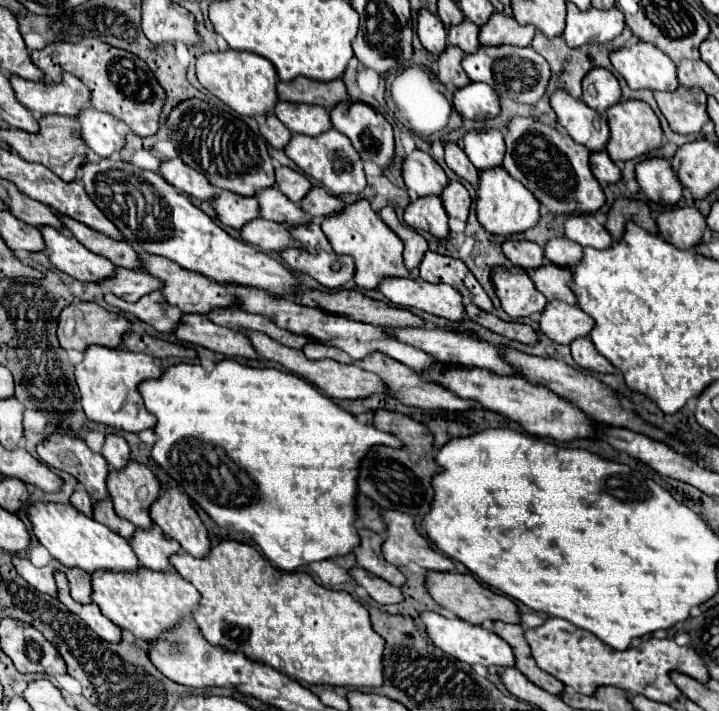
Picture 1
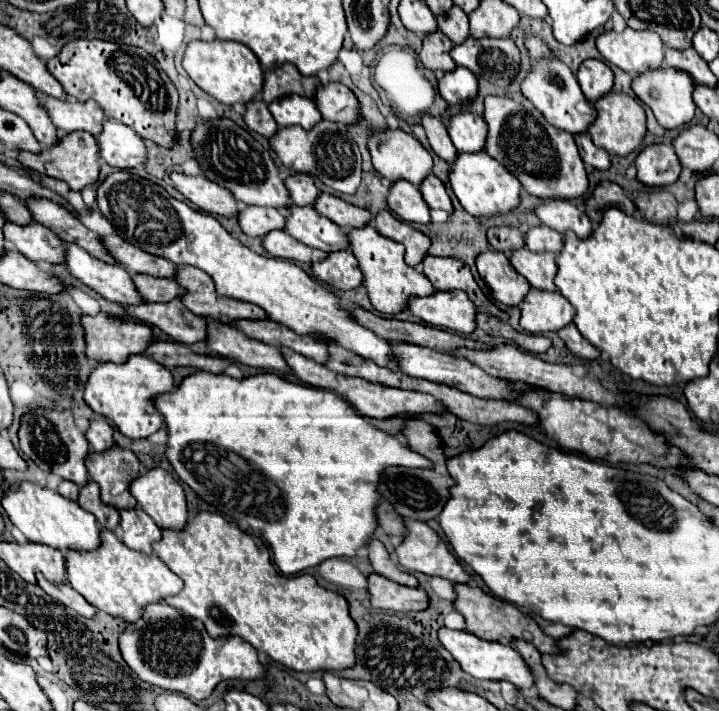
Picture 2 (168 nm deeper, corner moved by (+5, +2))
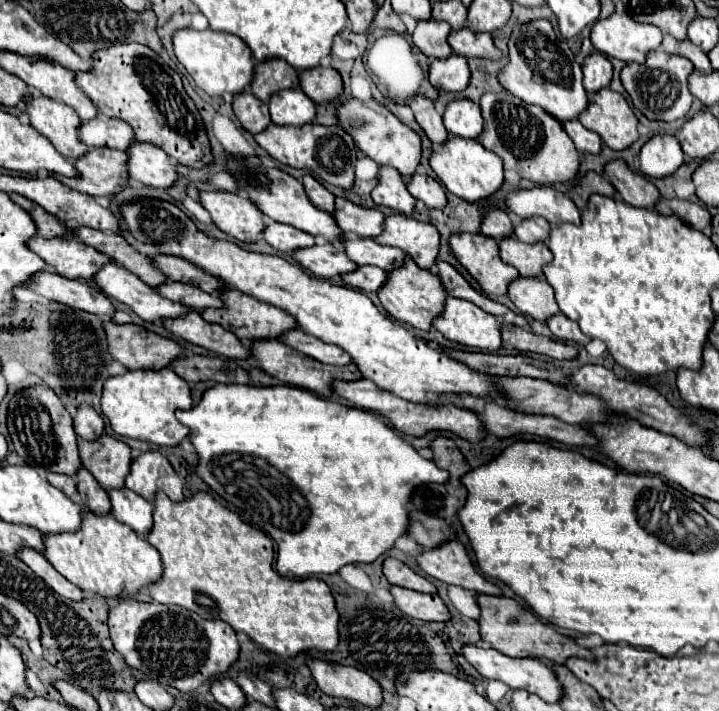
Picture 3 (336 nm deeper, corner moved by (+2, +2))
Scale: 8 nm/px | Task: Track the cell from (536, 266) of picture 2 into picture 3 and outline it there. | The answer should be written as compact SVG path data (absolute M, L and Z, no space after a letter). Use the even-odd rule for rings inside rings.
M515 237L499 241L499 255L523 277L543 275L543 267L551 263L551 251L545 243L521 243Z

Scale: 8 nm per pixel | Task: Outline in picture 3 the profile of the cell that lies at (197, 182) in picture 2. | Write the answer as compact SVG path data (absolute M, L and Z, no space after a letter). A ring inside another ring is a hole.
M211 191L201 193L201 203L223 233L235 237L239 243L259 241L265 229L263 213L249 199L243 199L235 193Z

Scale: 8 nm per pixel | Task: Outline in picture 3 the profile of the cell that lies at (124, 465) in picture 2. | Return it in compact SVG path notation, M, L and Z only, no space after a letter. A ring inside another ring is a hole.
M103 433L95 441L77 439L77 445L83 467L93 473L93 477L105 491L123 487L123 481L131 467L129 445L107 433Z

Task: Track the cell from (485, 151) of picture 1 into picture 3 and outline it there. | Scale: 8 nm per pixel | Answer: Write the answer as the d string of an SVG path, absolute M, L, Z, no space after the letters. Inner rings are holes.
M459 97L447 103L443 113L443 123L451 135L465 137L465 139L477 139L483 131L483 117L477 103Z

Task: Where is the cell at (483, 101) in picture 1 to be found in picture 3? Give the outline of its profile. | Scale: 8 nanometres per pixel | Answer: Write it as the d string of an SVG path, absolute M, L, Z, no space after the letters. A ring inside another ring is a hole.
M449 55L447 59L433 59L429 63L429 81L437 91L461 93L469 85L467 59L461 55Z

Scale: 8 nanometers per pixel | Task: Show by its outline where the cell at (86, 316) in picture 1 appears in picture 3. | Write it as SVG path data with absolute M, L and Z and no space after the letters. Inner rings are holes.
M107 323L105 333L109 339L109 353L127 369L163 369L171 359L183 355L183 347L173 339L155 335L141 325Z

